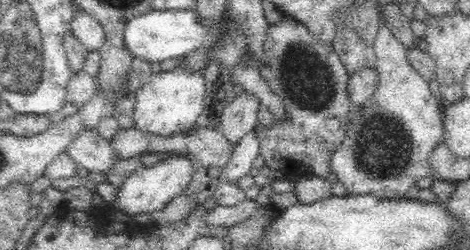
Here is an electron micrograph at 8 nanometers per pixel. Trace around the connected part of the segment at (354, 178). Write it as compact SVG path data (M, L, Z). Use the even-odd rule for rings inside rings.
M381 25L374 41L376 66L380 72L380 83L376 91L352 111L346 129L338 143L327 149L329 171L342 183L346 194L370 195L386 200L402 199L415 187L418 179L434 176L434 166L430 156L436 146L443 143L443 121L441 120L441 101L438 101L428 87L428 81L420 75L405 54L405 47Z

